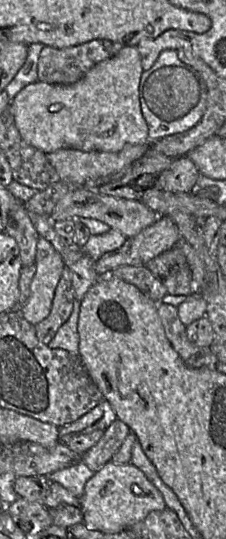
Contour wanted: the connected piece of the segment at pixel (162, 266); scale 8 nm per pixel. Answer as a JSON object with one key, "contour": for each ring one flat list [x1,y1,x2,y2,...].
{"contour":[[177,247,150,260,146,265,170,295,192,295,192,273,183,252]]}

